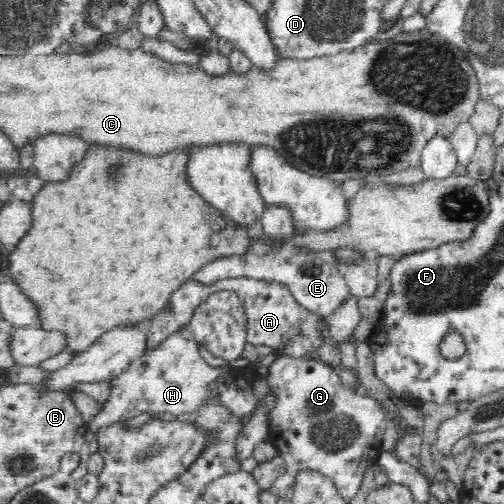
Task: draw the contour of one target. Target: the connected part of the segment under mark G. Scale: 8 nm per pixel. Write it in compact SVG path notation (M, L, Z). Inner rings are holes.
M278 355L278 359L276 359L270 367L269 374L266 378L269 387L276 391L278 396L278 401L276 402L276 407L270 416L270 421L268 424L268 428L270 430L268 438L272 446L275 446L279 450L279 456L282 457L282 460L285 462L285 468L283 475L278 478L278 481L274 484L274 489L272 492L280 497L289 498L293 492L293 487L295 484L295 476L300 470L314 470L316 472L320 472L324 474L324 476L329 477L334 484L334 487L339 492L339 495L348 502L358 491L360 488L360 484L362 484L362 476L360 474L356 474L358 472L358 462L360 462L360 458L362 456L374 456L381 451L381 440L382 440L382 432L385 424L385 415L382 411L382 406L372 398L367 396L362 397L359 392L355 389L352 389L344 384L340 379L340 376L334 372L333 368L327 364L322 364L322 362L316 362L312 357L292 357L288 355ZM344 464L350 464L350 474L338 474L338 470L342 468L344 470Z

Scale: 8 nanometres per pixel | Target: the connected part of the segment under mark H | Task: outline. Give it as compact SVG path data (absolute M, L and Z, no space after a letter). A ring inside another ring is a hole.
M184 323L172 332L162 344L146 350L136 358L122 374L110 381L110 397L100 408L100 412L87 422L89 434L98 435L100 430L118 426L140 416L140 414L160 414L161 419L185 419L194 412L209 394L209 384L224 372L204 361L198 348L199 343L191 323Z

